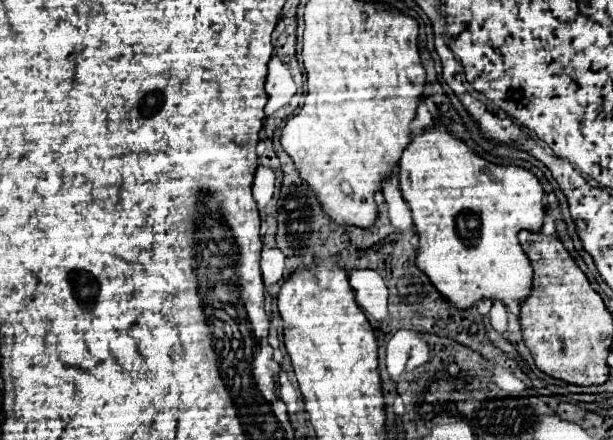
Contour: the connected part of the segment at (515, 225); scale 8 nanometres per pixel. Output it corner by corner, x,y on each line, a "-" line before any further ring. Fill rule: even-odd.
435,124
433,130
425,130
421,136
413,136
413,142
403,150
401,162
399,162
399,182
401,182
401,194
405,198
405,202
409,204
411,212
413,212
413,224
417,228
417,236
419,236
419,250
417,250
417,268
421,272
425,272
431,280
431,284
441,292
441,296
457,310
469,310
473,308
479,300
499,300
503,304
515,302
521,306
521,302
525,302
533,290
533,268
531,262
527,258
527,254
523,252
517,234
521,230
533,230
533,232
541,232
543,228
543,218
545,218
545,202
543,202
543,188
537,180
535,174
531,174
525,168
519,166
493,166
489,164
485,158
477,156
475,152
469,150
469,146
457,138
453,138
441,124

